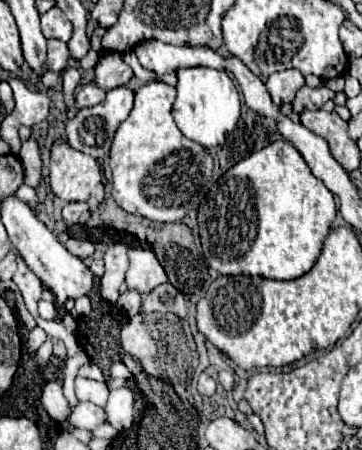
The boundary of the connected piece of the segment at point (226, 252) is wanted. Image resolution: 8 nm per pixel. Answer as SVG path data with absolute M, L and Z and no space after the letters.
M285 140L247 156L227 170L207 192L199 206L199 234L203 254L213 270L223 276L263 276L269 280L295 280L307 274L319 258L325 236L335 220L335 202L327 186L313 176L299 150Z

